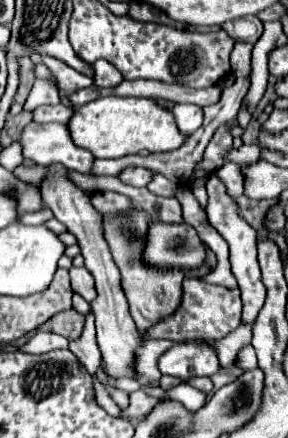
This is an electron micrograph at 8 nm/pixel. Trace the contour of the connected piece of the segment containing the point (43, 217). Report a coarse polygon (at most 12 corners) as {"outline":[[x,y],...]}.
{"outline":[[45,206],[39,212],[23,214],[23,224],[45,224],[53,212]]}

